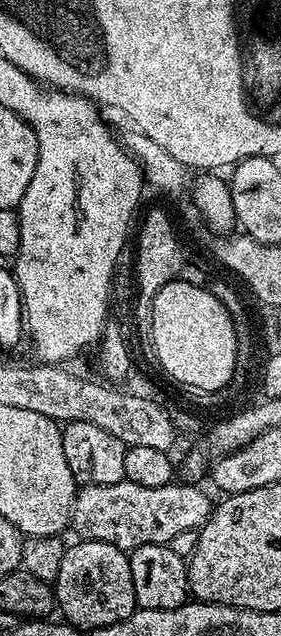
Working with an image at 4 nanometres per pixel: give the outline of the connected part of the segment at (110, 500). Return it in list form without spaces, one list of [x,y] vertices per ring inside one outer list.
[[[126,479],[118,481],[117,484],[85,484],[76,494],[76,501],[72,507],[71,527],[76,528],[75,535],[81,540],[110,542],[119,548],[131,550],[147,544],[168,544],[174,538],[174,534],[182,534],[182,530],[203,528],[212,514],[213,507],[214,500],[192,482],[173,482],[153,488],[138,486]]]

